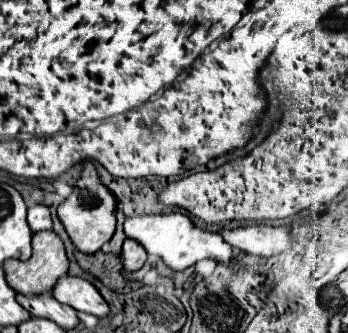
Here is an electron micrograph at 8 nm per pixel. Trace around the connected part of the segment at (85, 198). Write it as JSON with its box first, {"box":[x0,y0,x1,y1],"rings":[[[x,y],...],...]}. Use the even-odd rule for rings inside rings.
{"box":[57,162,115,254],"rings":[[[85,162],[81,178],[75,182],[71,196],[59,206],[57,214],[71,242],[77,246],[77,250],[85,254],[95,254],[105,242],[111,240],[115,232],[115,196],[99,182],[91,162]]]}

